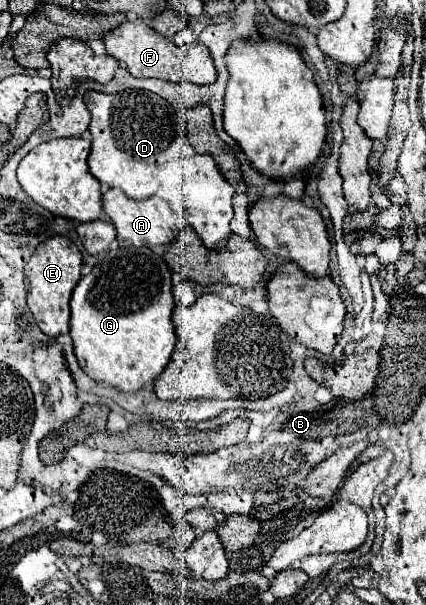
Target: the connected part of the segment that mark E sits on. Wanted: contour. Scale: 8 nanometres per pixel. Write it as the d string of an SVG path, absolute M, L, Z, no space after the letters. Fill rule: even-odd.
M52 236L44 240L36 252L26 262L24 274L28 278L28 308L34 314L34 322L38 328L56 338L60 334L66 334L70 330L70 296L74 286L80 280L80 268L82 268L82 254L78 246L66 238L66 236Z

